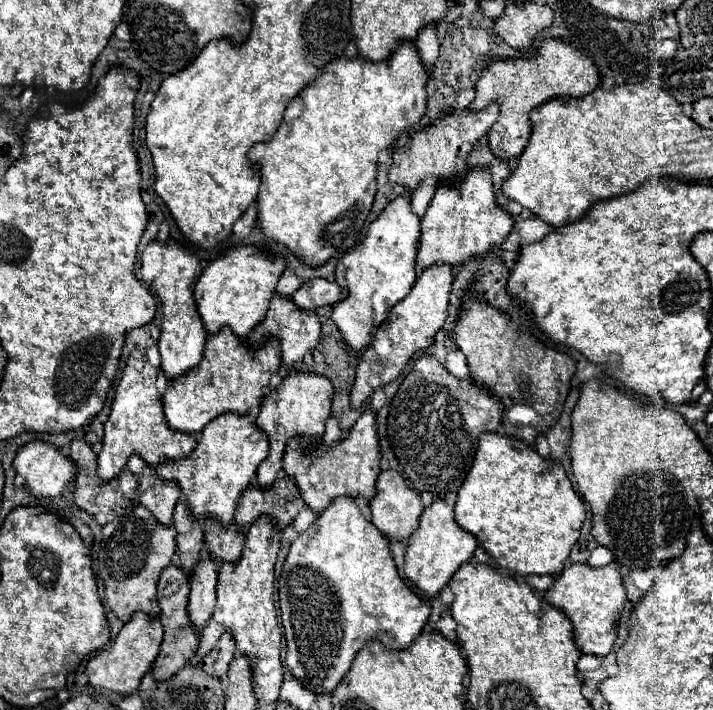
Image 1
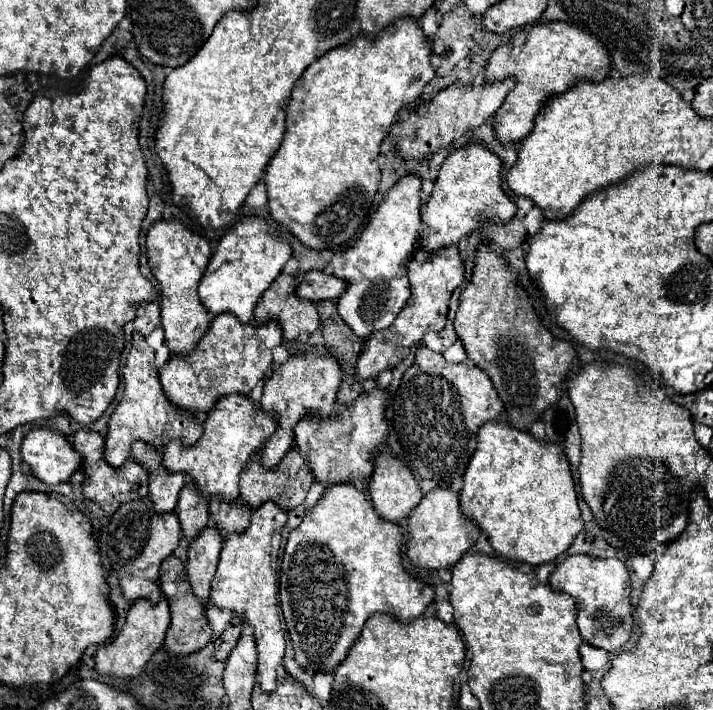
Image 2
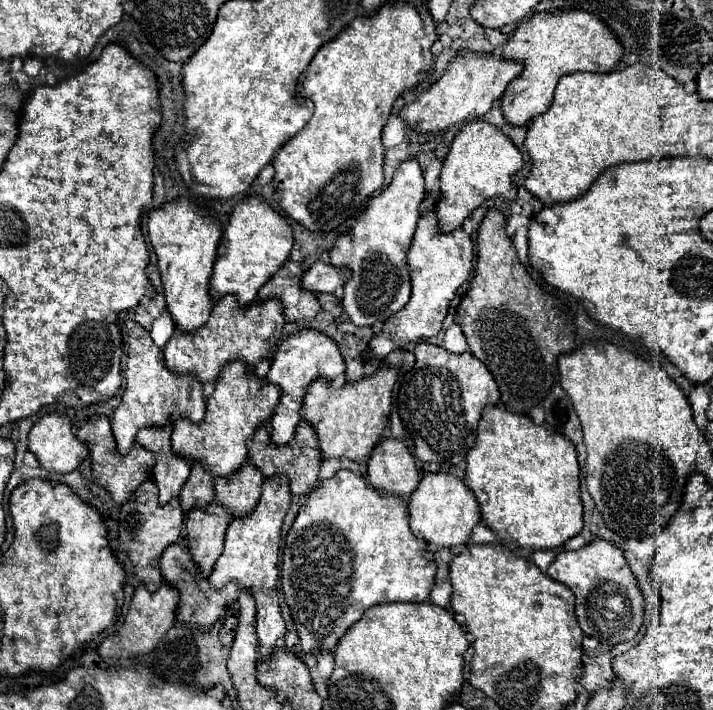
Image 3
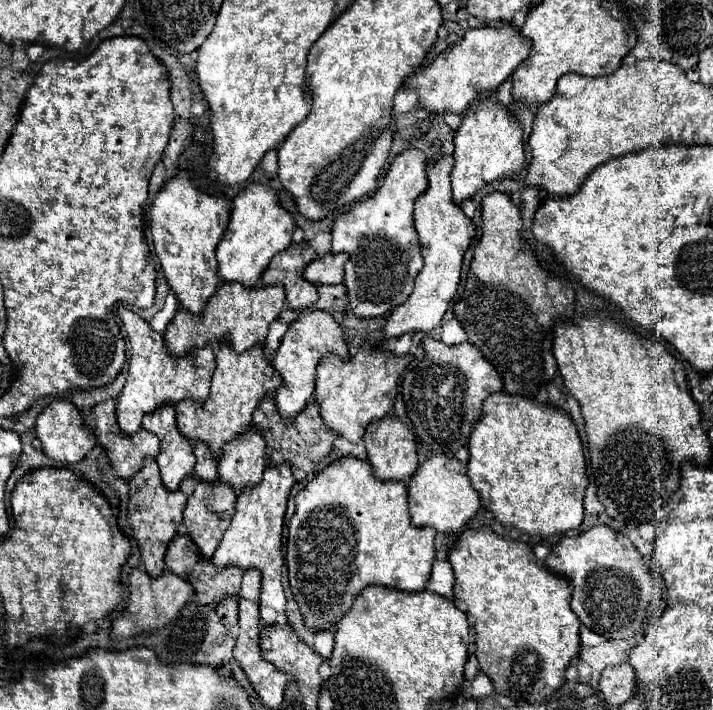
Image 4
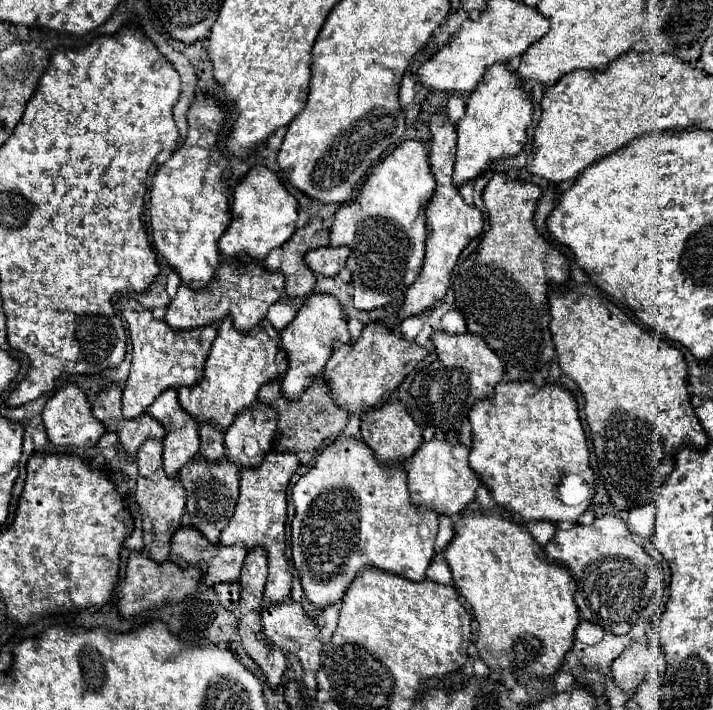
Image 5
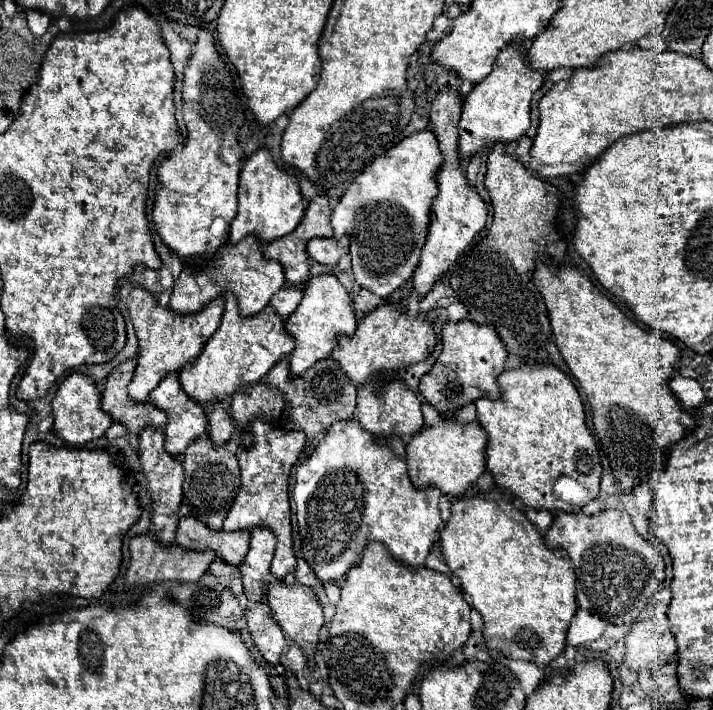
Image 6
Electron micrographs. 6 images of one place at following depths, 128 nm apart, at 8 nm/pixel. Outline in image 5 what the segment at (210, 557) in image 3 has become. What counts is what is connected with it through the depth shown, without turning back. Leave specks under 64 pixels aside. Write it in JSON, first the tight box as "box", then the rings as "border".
{"box":[180,454,238,542],"border":[[[196,454],[180,468],[180,480],[186,490],[186,510],[192,518],[192,526],[198,528],[210,542],[220,540],[220,532],[232,518],[238,500],[238,466],[228,458],[220,462],[208,462],[204,456]]]}

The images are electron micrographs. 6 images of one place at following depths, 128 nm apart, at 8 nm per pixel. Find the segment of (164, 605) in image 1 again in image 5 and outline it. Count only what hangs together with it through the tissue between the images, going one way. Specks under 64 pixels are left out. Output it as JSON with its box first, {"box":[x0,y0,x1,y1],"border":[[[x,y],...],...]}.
{"box":[170,526,246,586],"border":[[[184,526],[180,528],[174,536],[172,536],[172,550],[170,550],[170,558],[172,562],[180,564],[180,566],[200,566],[204,576],[202,580],[208,586],[220,584],[220,582],[236,582],[242,570],[242,562],[246,558],[244,544],[232,544],[232,546],[222,546],[222,544],[212,544],[208,540],[204,540],[204,536],[200,536],[200,532],[194,526]]]}

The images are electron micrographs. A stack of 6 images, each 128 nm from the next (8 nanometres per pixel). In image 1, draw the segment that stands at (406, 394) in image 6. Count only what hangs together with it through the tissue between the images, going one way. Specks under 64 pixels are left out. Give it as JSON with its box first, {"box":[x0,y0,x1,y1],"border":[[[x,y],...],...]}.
{"box":[370,470,424,540],"border":[[[382,470],[376,482],[376,496],[370,500],[372,524],[392,540],[406,540],[416,530],[420,512],[424,510],[420,496],[408,486],[406,478],[396,470]]]}

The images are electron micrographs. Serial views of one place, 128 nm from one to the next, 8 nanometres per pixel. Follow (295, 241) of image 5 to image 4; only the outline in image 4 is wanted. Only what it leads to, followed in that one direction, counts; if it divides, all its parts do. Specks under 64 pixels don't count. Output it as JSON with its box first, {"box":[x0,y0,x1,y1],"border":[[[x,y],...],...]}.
{"box":[262,242,318,310],"border":[[[292,242],[284,252],[276,254],[262,274],[262,284],[282,284],[286,302],[292,310],[306,310],[318,300],[318,288],[304,280],[304,268],[316,258],[313,248],[302,242]]]}

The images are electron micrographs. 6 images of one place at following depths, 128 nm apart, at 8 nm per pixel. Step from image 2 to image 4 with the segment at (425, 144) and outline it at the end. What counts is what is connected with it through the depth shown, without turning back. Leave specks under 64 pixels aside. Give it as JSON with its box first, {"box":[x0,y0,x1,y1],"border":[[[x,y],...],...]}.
{"box":[405,22,532,114],"border":[[[502,22],[502,26],[470,28],[454,48],[438,54],[430,66],[409,77],[405,85],[414,90],[420,104],[432,112],[464,114],[472,100],[484,92],[496,90],[516,70],[516,66],[528,58],[530,46],[532,42],[510,22]]]}

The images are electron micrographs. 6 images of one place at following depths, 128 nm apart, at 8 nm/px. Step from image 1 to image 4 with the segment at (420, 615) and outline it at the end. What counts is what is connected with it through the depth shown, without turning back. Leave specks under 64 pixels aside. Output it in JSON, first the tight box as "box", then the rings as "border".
{"box":[286,456,436,632],"border":[[[344,456],[334,460],[332,464],[328,464],[324,470],[320,470],[298,494],[296,494],[296,512],[292,516],[292,520],[288,522],[288,552],[286,552],[286,564],[288,564],[288,578],[290,578],[290,586],[294,592],[294,598],[300,606],[300,612],[304,616],[304,622],[310,630],[318,632],[324,628],[334,628],[340,618],[350,610],[352,600],[358,592],[362,592],[366,586],[372,584],[380,584],[380,586],[392,586],[398,590],[406,590],[406,592],[420,592],[426,588],[426,582],[430,578],[432,572],[432,562],[434,562],[434,538],[436,538],[436,530],[434,528],[416,528],[410,524],[410,514],[408,514],[408,490],[404,482],[382,482],[378,478],[374,478],[372,466],[368,460],[360,460],[356,456]]]}

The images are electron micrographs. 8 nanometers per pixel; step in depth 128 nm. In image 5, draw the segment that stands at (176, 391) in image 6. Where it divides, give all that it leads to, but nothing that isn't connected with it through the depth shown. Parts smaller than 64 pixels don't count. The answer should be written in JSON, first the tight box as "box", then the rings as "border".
{"box":[148,388,200,474],"border":[[[168,388],[162,392],[154,404],[148,406],[148,412],[166,428],[164,438],[164,470],[176,474],[188,460],[198,454],[200,436],[198,422],[182,410],[178,402],[178,392]]]}

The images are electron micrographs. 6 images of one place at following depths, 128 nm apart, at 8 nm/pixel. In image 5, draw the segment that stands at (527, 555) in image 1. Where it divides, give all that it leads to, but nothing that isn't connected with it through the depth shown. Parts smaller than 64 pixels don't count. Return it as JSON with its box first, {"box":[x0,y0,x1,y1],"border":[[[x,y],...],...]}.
{"box":[468,380,595,522],"border":[[[502,380],[496,386],[494,398],[478,400],[468,418],[472,424],[470,468],[480,474],[482,482],[494,494],[496,504],[508,508],[512,514],[520,514],[526,522],[576,522],[578,516],[588,509],[595,494],[595,478],[590,466],[586,434],[578,418],[578,404],[570,390],[560,384],[536,386],[528,380]]]}

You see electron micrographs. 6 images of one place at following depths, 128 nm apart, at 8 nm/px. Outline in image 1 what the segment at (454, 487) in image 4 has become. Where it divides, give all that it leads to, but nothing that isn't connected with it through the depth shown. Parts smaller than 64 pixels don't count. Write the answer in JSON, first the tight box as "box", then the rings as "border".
{"box":[404,500,476,596],"border":[[[434,500],[428,508],[422,510],[418,530],[408,538],[404,574],[416,588],[424,590],[428,596],[436,596],[448,584],[460,564],[472,558],[476,544],[476,538],[456,524],[454,508],[444,500]]]}

